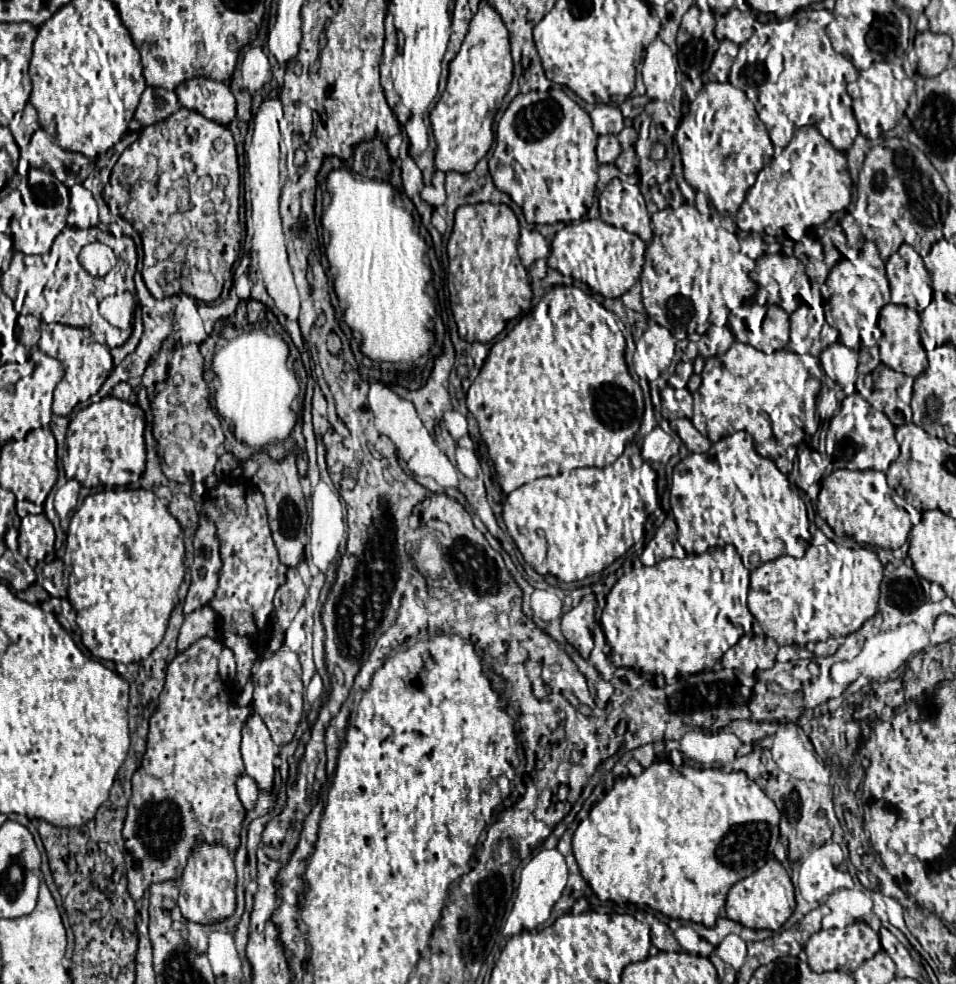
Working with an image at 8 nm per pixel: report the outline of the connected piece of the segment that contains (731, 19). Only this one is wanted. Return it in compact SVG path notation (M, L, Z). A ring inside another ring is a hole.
M738 9L728 11L718 19L716 39L730 39L736 45L742 45L753 35L755 17Z

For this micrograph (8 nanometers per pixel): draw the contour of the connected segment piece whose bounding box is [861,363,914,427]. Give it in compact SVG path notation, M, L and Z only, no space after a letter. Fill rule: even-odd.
M878 365L872 373L873 388L870 393L861 394L868 403L886 413L888 419L898 427L912 421L912 410L910 407L914 379L904 375L904 373L896 373L886 365Z

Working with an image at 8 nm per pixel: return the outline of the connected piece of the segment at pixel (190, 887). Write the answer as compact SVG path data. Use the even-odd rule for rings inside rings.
M206 843L198 845L192 857L188 859L188 865L184 869L178 887L180 887L178 907L182 911L182 917L186 917L186 921L210 925L228 919L236 909L234 857L222 845L206 845Z

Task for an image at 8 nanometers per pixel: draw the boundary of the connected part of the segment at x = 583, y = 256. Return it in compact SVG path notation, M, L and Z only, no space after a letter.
M583 219L566 225L556 233L548 265L558 269L562 275L570 275L576 285L590 293L598 293L602 297L620 297L638 281L644 265L644 251L646 243L638 235L606 225L602 219Z

